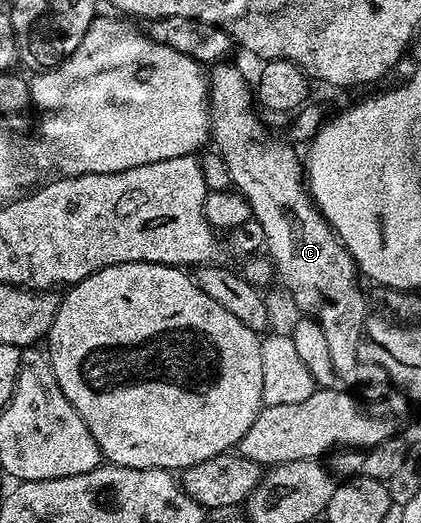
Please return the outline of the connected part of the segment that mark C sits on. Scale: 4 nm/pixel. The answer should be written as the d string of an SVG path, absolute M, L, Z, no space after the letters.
M232 61L218 63L211 68L208 75L208 106L211 142L216 142L215 150L228 166L232 187L247 199L252 218L258 221L258 225L262 225L263 250L267 258L271 259L275 274L284 282L284 287L292 294L293 301L304 310L301 312L315 319L322 329L337 376L351 376L356 370L364 320L369 318L370 310L368 311L368 303L360 292L362 279L356 270L356 263L308 194L304 164L301 156L296 156L297 148L283 138L267 139L264 136L266 127L261 123L261 116L254 106L254 91L250 86L250 79Z

